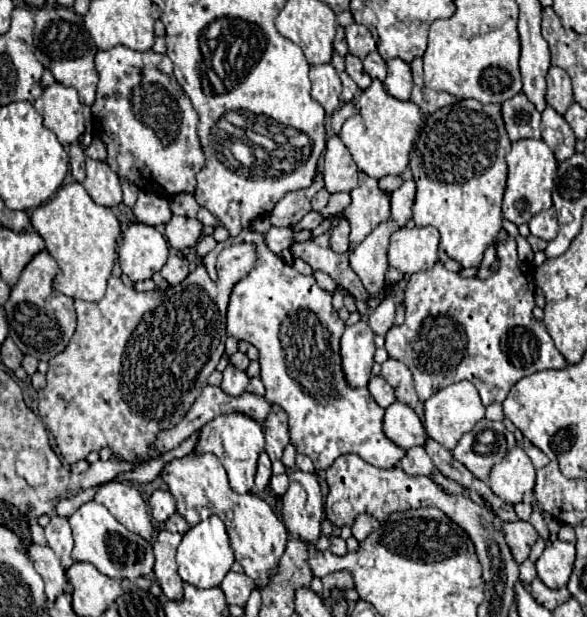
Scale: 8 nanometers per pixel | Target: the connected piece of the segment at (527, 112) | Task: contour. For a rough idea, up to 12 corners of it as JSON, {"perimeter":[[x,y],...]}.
{"perimeter":[[523,93],[503,103],[511,141],[541,139],[541,113]]}

